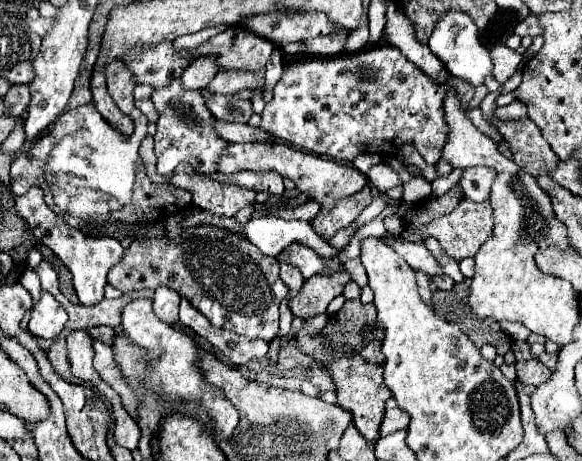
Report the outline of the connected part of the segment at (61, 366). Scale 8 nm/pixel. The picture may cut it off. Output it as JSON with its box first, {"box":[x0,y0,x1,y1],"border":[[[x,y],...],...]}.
{"box":[48,339,82,383],"border":[[[56,339],[52,343],[52,347],[48,349],[48,359],[50,359],[52,367],[62,375],[62,379],[66,379],[70,383],[82,383],[76,377],[72,377],[70,361],[68,361],[68,349],[66,349],[66,341],[64,339]]]}

